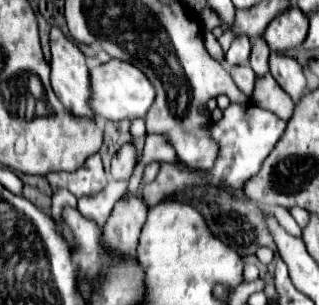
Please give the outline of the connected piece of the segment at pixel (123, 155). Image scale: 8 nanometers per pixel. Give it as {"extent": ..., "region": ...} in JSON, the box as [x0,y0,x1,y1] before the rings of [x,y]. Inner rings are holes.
{"extent":[110,142,136,180],"region":[[[128,142],[128,144],[124,144],[118,152],[116,152],[116,156],[112,158],[112,170],[110,170],[110,174],[112,174],[112,178],[114,180],[130,180],[130,176],[132,176],[132,172],[134,172],[134,166],[136,166],[136,150],[134,150],[134,146]]]}

